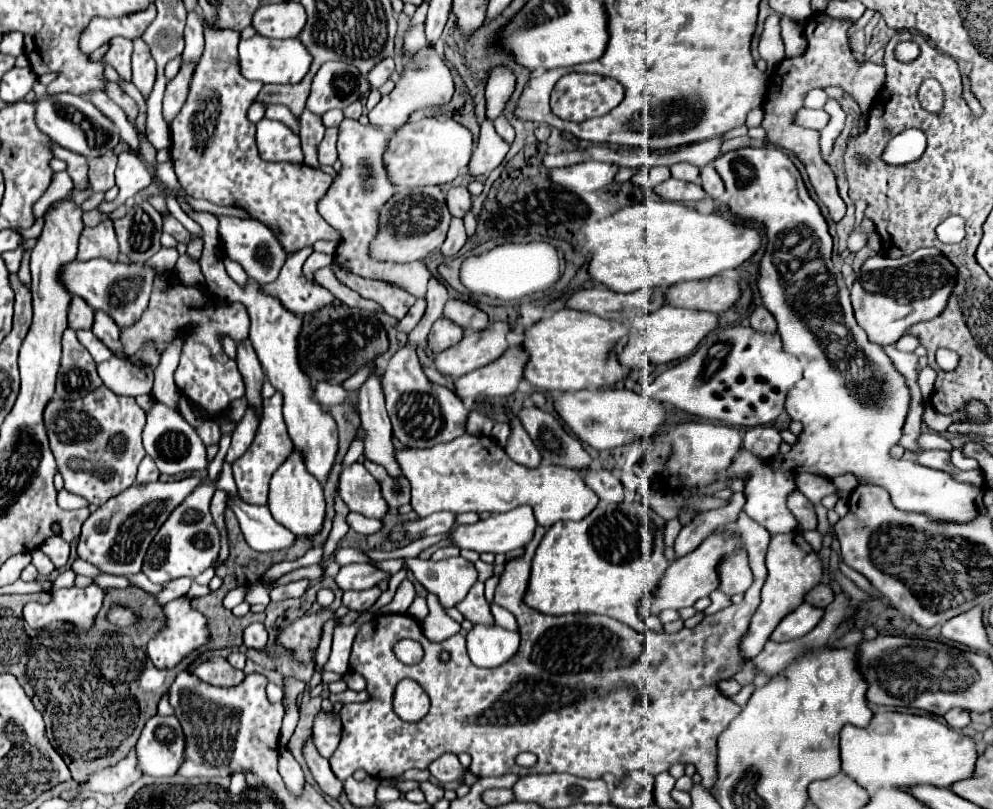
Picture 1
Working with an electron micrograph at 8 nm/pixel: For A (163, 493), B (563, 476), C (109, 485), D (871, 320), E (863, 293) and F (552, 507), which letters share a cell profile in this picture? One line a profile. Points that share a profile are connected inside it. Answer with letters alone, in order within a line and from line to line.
A
B F
C
D E

